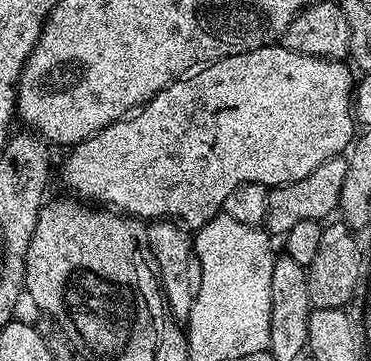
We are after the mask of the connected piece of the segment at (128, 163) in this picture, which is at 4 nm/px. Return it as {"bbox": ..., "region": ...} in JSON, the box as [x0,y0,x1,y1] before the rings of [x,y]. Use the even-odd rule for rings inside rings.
{"bbox":[61,43,355,231],"region":[[[281,43],[259,47],[250,53],[220,57],[218,61],[198,68],[192,75],[186,75],[171,82],[168,87],[156,93],[149,102],[142,105],[132,115],[111,123],[93,137],[72,146],[66,152],[69,154],[66,155],[65,162],[61,165],[61,181],[73,192],[70,194],[76,195],[82,202],[132,215],[138,219],[172,219],[190,231],[201,229],[211,218],[217,216],[219,210],[224,206],[227,195],[231,195],[231,191],[235,191],[235,187],[239,187],[243,183],[259,183],[266,187],[295,183],[299,179],[303,179],[303,175],[311,175],[311,171],[315,171],[315,167],[319,167],[319,163],[332,157],[342,156],[354,144],[353,90],[355,76],[353,77],[354,70],[348,65],[349,70],[345,64],[346,62],[341,59],[296,53],[285,48]]]}

